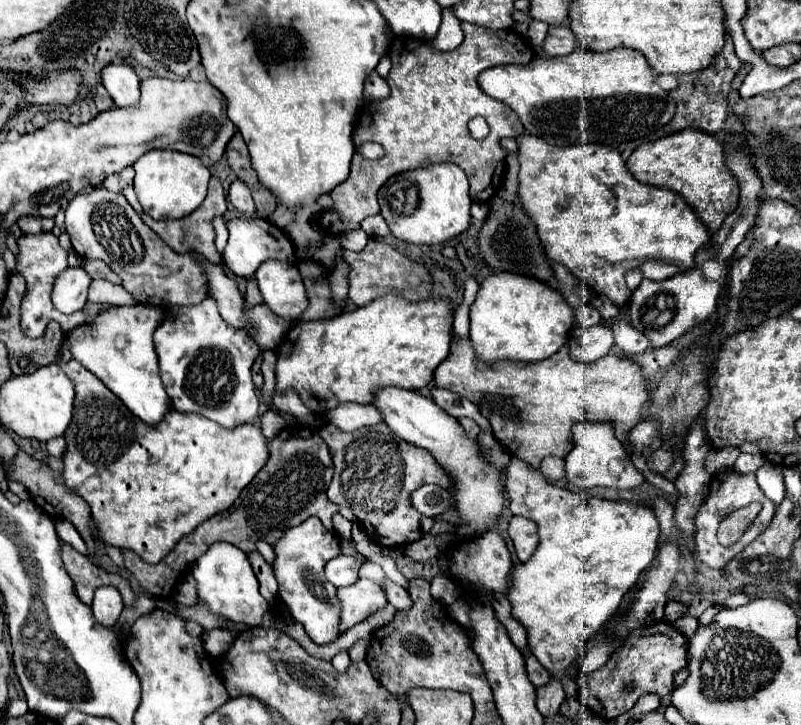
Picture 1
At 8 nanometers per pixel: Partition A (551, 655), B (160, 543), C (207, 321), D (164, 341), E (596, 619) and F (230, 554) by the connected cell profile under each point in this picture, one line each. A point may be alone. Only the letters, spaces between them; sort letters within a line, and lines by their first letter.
A E
B
C D
F

